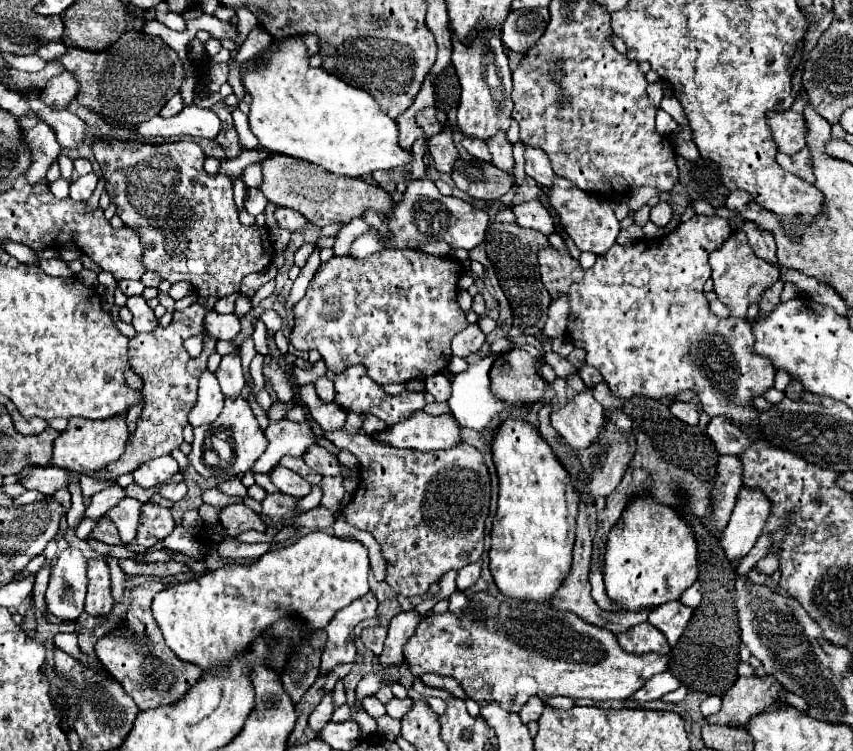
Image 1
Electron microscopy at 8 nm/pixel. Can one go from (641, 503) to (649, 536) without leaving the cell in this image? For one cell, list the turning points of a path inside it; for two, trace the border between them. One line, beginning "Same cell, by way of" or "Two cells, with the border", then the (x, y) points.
Same cell, by way of (641, 521)

